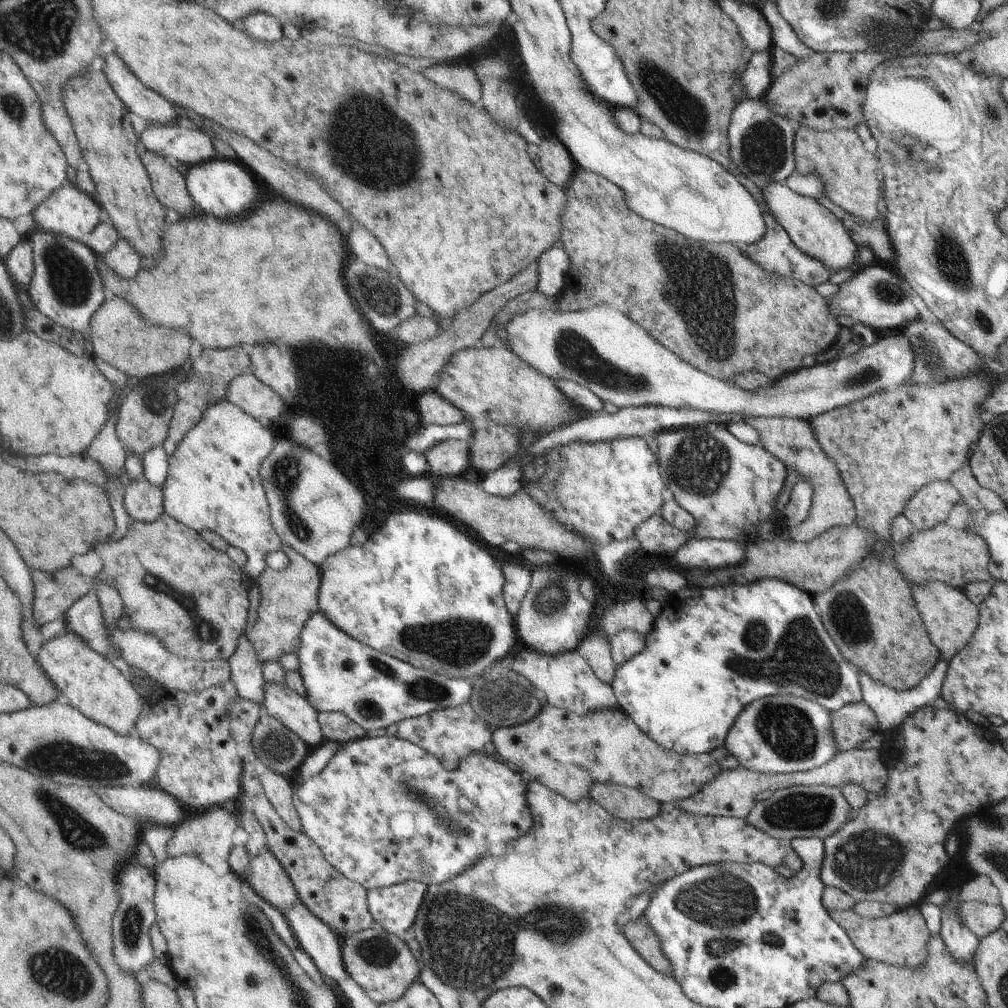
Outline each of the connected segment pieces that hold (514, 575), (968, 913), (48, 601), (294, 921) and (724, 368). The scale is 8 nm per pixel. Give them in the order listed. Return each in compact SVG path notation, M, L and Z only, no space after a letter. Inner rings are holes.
M506 562L502 566L502 572L506 578L502 596L504 596L504 602L508 606L508 612L516 615L520 610L520 602L522 602L522 598L530 586L530 574L532 572L526 570L522 564L514 564L514 562Z
M963 901L957 906L959 922L978 939L992 934L1005 920L1005 909L981 901Z
M72 567L56 573L42 572L37 568L31 571L35 582L33 615L40 626L66 615L82 596L88 594L93 580L78 575Z
M296 901L285 913L302 950L314 960L324 976L336 982L350 975L344 953L344 939L303 901Z
M576 168L564 191L566 202L565 211L561 214L559 246L567 252L570 266L558 308L575 311L594 308L594 305L610 305L620 309L682 360L710 376L724 380L733 380L744 368L757 369L771 380L780 378L798 371L804 356L814 356L816 352L827 350L836 338L839 326L829 312L826 298L802 281L780 277L761 269L745 256L740 246L698 242L642 218L626 206L625 195L613 182L592 171ZM738 308L752 310L752 314L742 312L742 316L738 316L742 320L746 316L752 318L746 320L748 326L744 352L738 352L738 346L734 344Z

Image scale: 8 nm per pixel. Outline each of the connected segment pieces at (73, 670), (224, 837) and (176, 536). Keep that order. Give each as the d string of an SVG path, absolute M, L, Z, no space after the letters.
M68 630L47 641L36 654L61 692L70 699L72 705L86 713L86 716L122 733L122 736L129 735L132 726L138 726L146 699L142 698L124 667L112 662L108 656L98 654L83 636Z
M212 807L201 812L194 812L189 819L181 822L175 828L174 836L167 845L167 854L169 857L179 857L185 854L197 854L198 852L214 854L230 860L234 844L234 836L240 828L240 819L238 812L230 812L224 807Z
M164 513L164 516L153 523L145 523L142 521L134 521L129 526L129 531L124 538L114 539L113 541L107 541L96 549L96 552L102 556L104 567L97 575L98 580L107 581L116 587L122 598L125 600L125 607L127 614L131 618L131 626L137 631L143 633L150 633L151 635L159 636L165 641L168 648L181 657L190 657L192 659L198 659L202 661L226 659L230 660L234 653L238 650L239 640L246 630L249 623L249 616L251 611L251 594L252 590L251 582L244 573L243 567L232 560L229 553L222 552L217 548L214 548L206 540L203 533L197 529L190 528L189 525L184 524L177 518L170 516L168 513Z

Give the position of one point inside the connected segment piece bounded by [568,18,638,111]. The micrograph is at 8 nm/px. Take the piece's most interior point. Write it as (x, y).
(601, 67)

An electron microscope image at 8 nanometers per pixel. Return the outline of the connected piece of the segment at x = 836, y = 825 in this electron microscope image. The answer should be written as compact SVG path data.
M796 785L778 789L773 792L770 798L756 802L756 806L749 812L745 822L775 839L788 839L791 841L793 838L817 836L824 840L850 820L849 810L852 808L840 791L841 789L838 786L826 785Z

